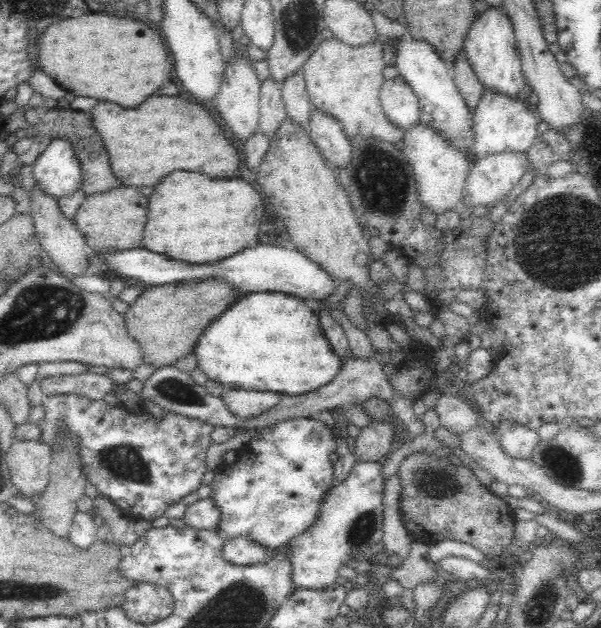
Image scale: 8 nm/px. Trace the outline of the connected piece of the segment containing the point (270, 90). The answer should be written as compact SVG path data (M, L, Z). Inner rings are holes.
M272 77L261 82L259 92L259 128L273 139L280 123L287 118L285 104L281 95L281 84Z

